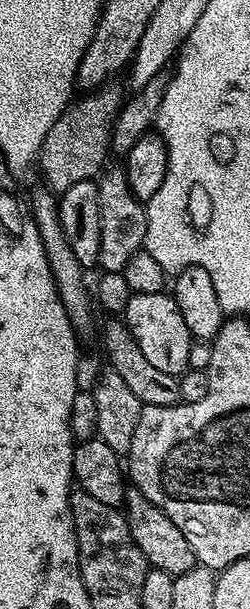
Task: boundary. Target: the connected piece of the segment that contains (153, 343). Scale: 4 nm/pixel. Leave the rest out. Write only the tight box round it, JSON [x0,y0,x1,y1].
[123,293,195,376]

